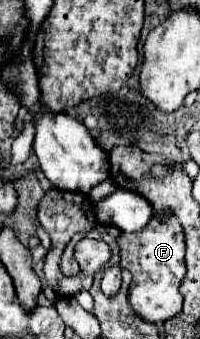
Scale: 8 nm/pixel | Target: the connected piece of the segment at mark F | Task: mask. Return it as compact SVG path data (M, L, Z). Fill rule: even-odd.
M170 213L160 217L152 215L150 223L136 233L120 233L120 265L132 273L132 285L128 293L128 303L134 313L150 323L160 323L170 317L176 317L182 311L182 295L178 293L180 281L184 279L184 233L182 225Z

